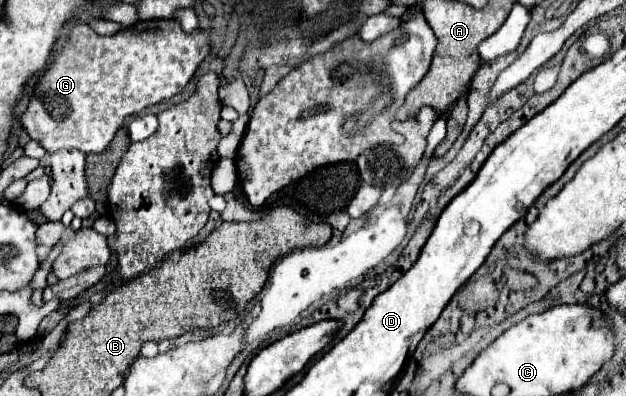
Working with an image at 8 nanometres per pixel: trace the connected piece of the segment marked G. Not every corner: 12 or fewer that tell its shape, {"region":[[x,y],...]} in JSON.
{"region":[[81,23],[21,123],[47,153],[103,153],[181,93],[209,35]]}

